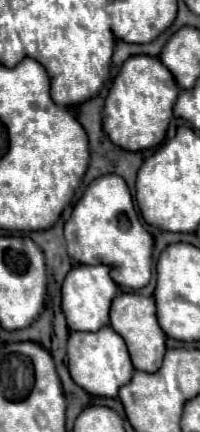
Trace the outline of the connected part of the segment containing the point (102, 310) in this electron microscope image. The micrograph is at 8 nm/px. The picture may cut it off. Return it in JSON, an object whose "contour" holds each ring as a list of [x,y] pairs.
{"contour":[[[76,264],[62,284],[62,310],[68,320],[68,328],[76,332],[96,332],[104,326],[108,326],[108,312],[110,304],[118,292],[118,286],[110,278],[108,268],[102,264],[98,266],[82,266]]]}

